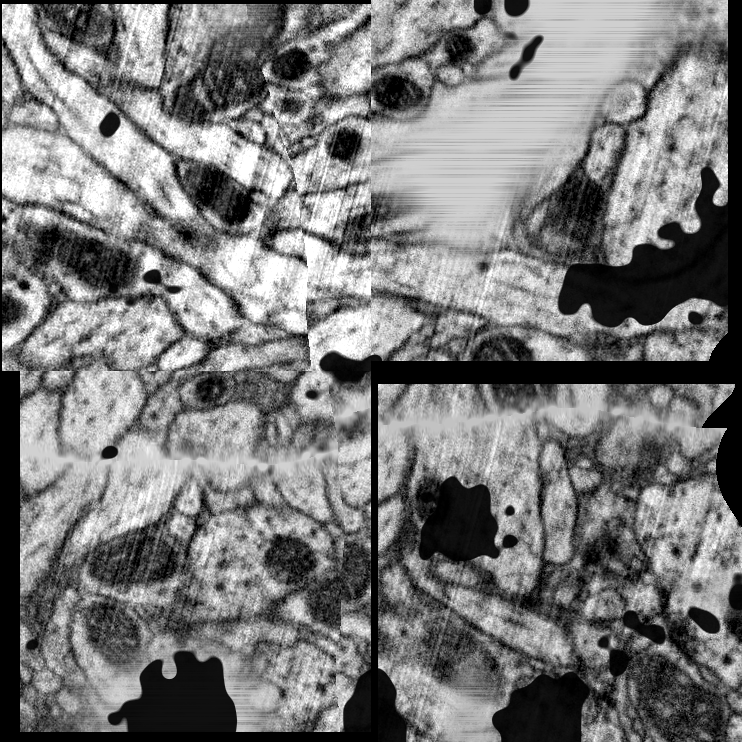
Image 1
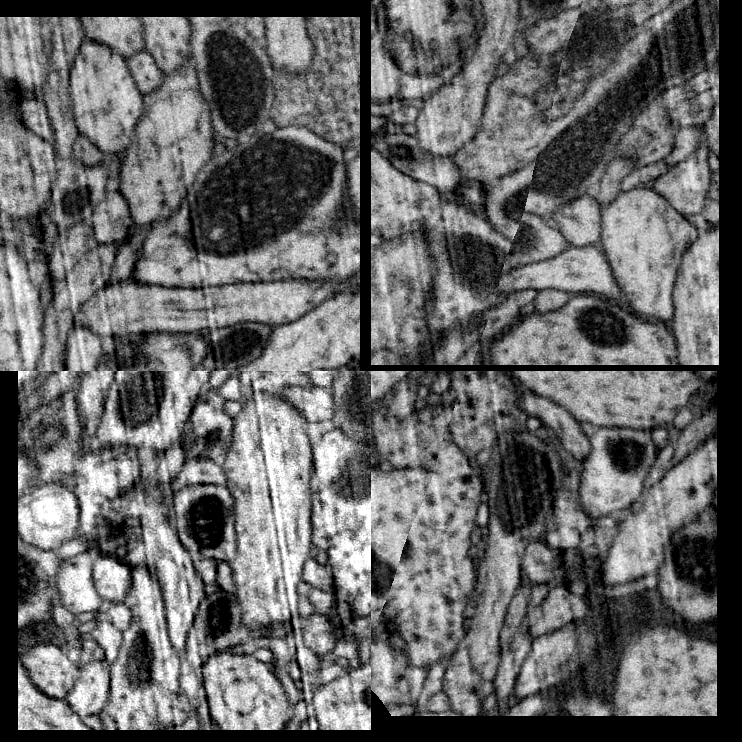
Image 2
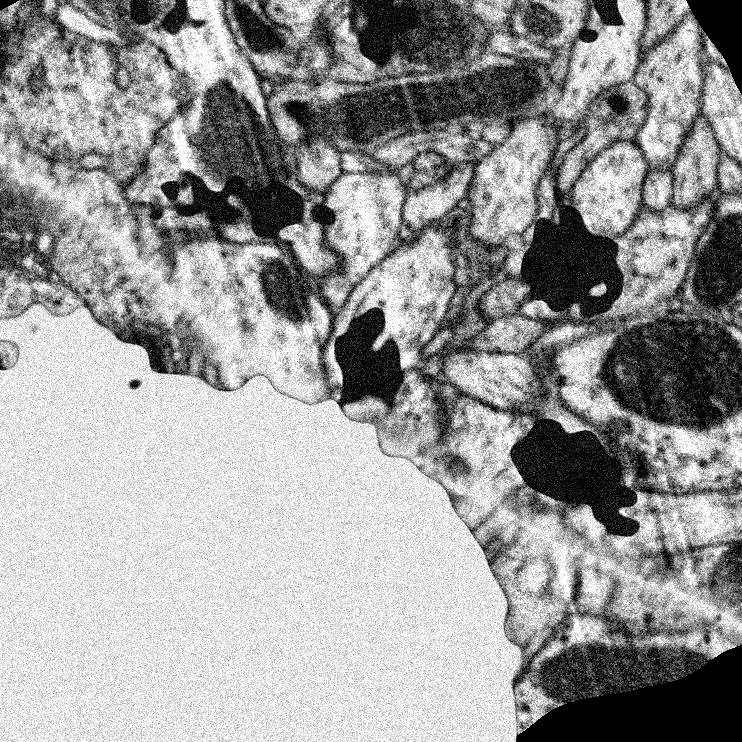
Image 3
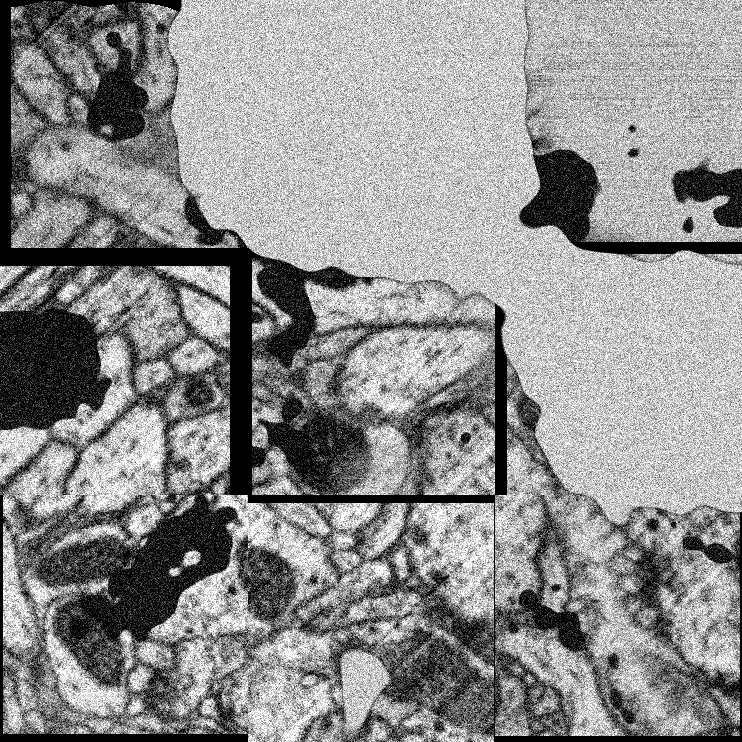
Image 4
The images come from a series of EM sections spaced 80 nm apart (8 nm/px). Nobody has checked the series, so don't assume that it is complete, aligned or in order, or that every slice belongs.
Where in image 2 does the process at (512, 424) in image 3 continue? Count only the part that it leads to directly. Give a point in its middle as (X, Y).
(153, 390)

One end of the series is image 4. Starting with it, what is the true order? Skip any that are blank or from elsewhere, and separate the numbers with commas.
4, 1, 2, 3

